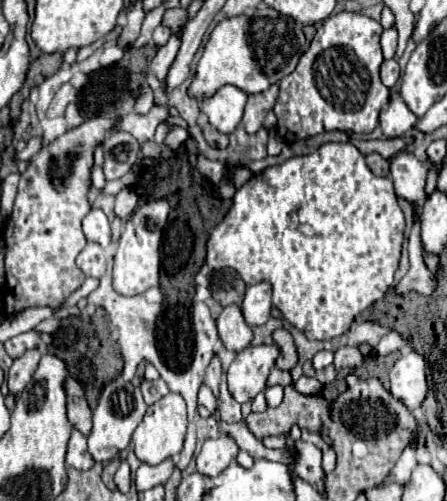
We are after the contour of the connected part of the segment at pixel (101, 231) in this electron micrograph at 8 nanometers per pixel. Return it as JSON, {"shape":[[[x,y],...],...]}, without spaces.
{"shape":[[[92,208],[86,218],[82,220],[82,230],[88,242],[96,242],[100,246],[108,246],[112,240],[112,232],[110,232],[110,222],[106,218],[106,214],[98,208]]]}

